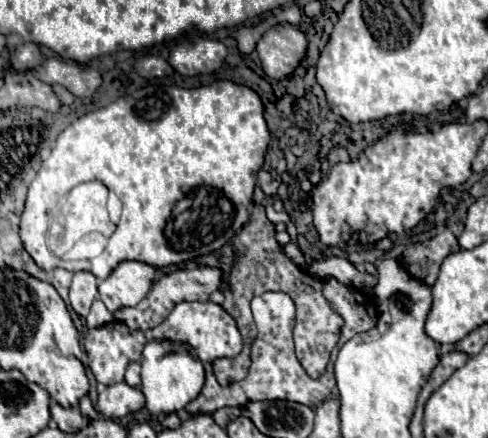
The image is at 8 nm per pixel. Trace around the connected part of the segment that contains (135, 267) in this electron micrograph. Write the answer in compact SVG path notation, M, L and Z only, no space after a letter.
M122 261L104 281L98 285L100 299L108 311L136 305L146 297L154 283L154 267L142 261Z

